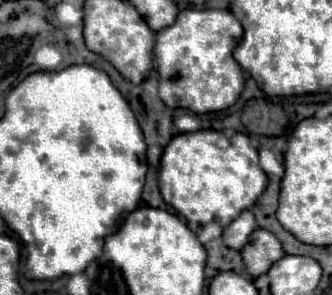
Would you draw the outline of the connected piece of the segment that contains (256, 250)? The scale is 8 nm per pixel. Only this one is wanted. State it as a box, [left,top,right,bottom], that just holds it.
[242,228,284,278]

